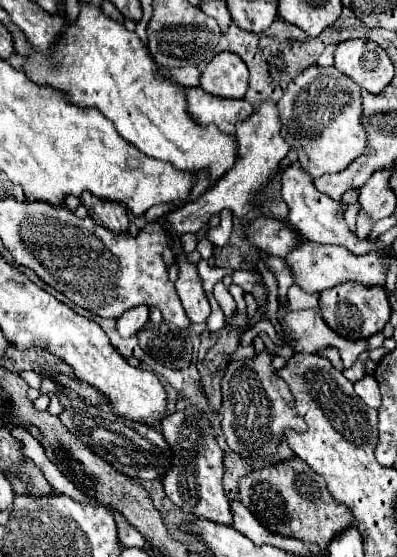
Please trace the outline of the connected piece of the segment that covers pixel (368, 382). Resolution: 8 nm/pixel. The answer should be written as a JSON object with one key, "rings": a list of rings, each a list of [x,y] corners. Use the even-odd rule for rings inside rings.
{"rings":[[[365,375],[361,381],[355,383],[355,393],[373,409],[379,409],[381,405],[381,395],[379,395],[379,385],[373,375]]]}

